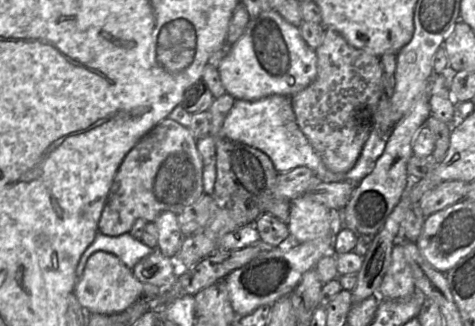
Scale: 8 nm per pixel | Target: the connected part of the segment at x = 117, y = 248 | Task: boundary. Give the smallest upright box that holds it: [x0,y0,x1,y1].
[76,232,155,280]

